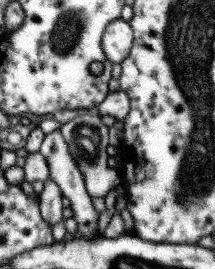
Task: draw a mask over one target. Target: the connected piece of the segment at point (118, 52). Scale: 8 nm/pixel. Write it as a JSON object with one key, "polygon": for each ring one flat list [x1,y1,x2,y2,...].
{"polygon":[[121,18,110,22,101,40,105,57,114,64,121,63,130,54,133,44,132,27]]}

